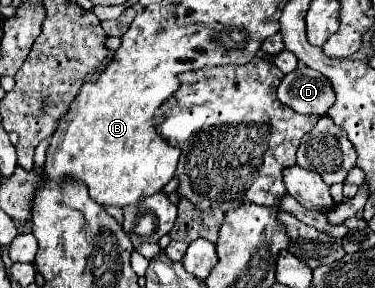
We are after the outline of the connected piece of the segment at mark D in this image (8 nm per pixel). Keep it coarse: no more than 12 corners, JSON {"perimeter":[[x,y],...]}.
{"perimeter":[[296,68],[278,100],[298,114],[324,116],[336,96],[316,70]]}

